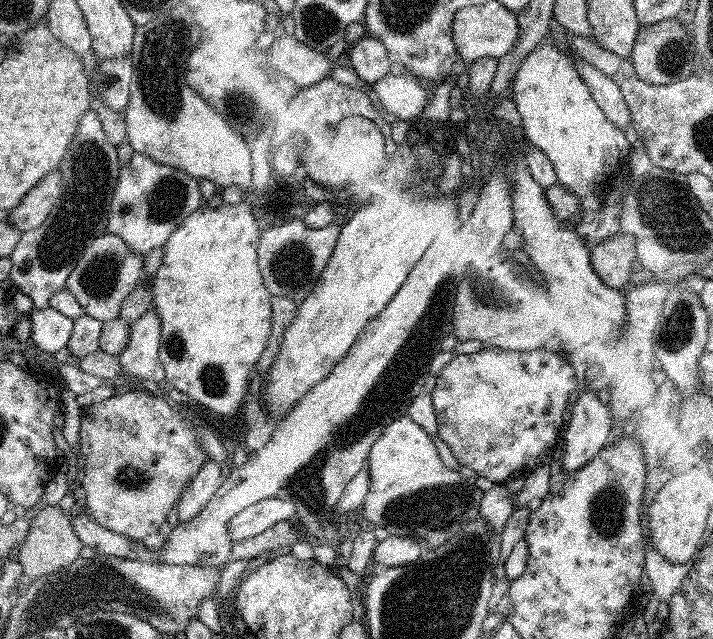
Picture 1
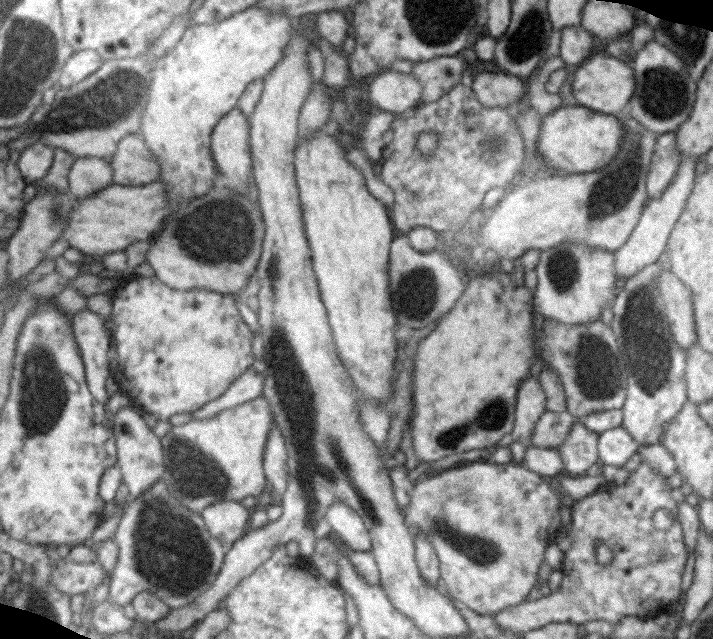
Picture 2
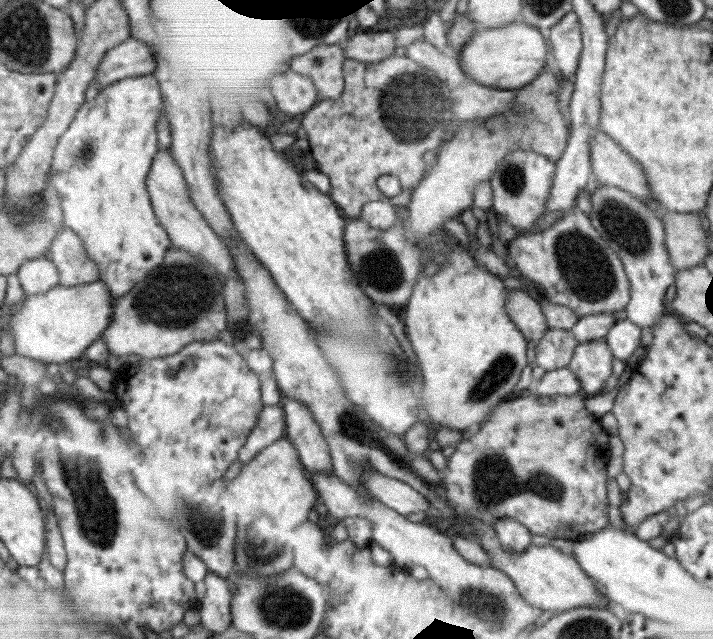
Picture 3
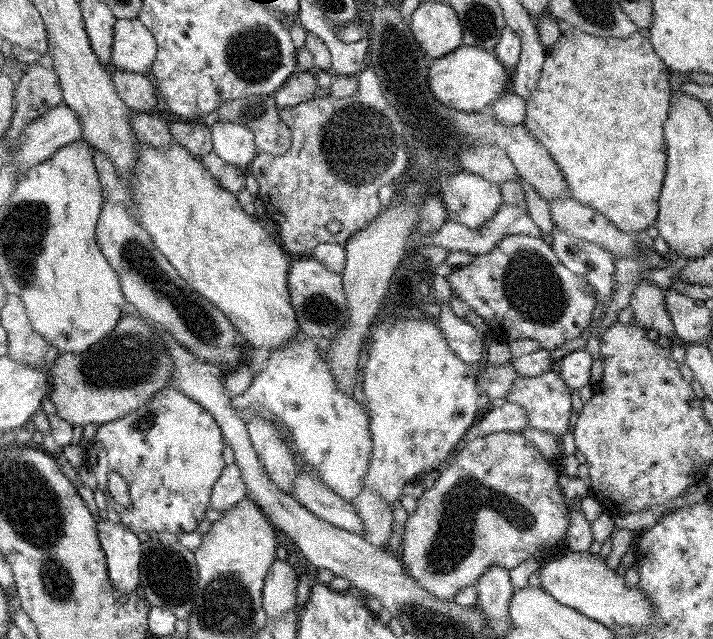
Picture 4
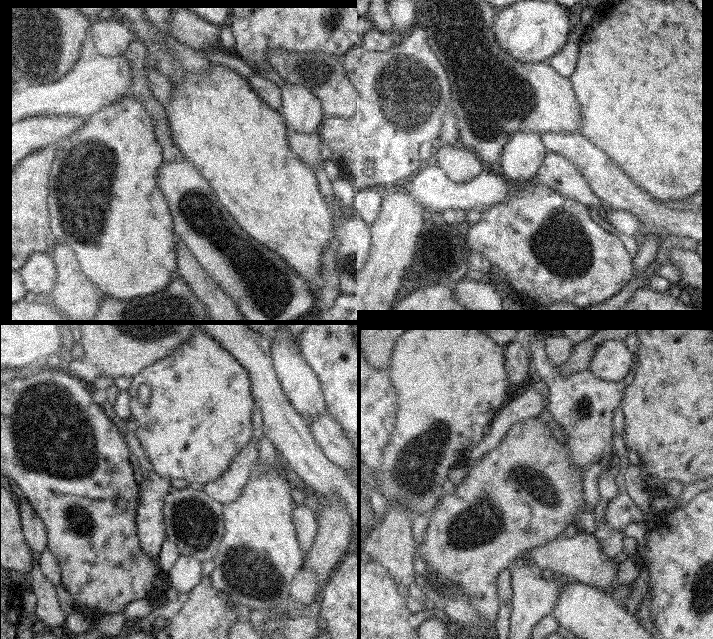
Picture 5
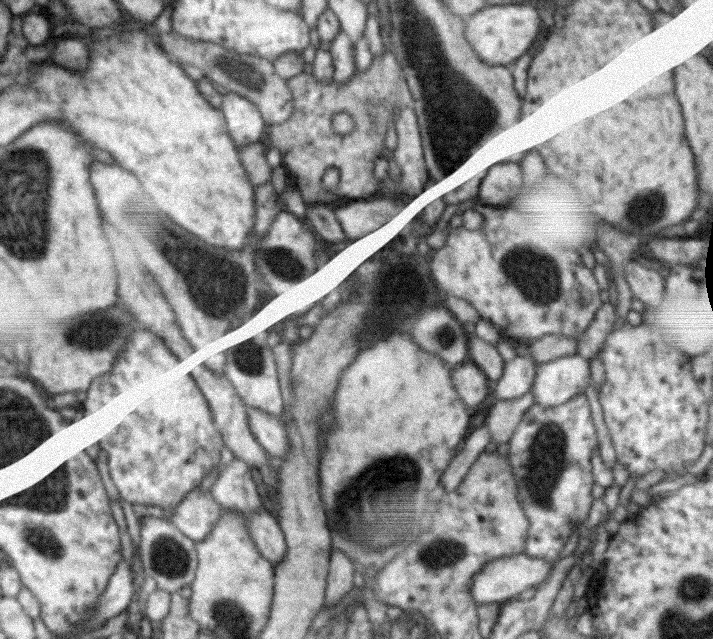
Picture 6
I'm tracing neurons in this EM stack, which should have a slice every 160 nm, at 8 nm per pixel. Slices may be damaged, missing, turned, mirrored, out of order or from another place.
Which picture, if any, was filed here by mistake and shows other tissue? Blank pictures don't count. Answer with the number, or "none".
none

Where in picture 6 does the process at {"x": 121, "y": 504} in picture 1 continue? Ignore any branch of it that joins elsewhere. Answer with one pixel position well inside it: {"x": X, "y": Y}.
{"x": 481, "y": 521}

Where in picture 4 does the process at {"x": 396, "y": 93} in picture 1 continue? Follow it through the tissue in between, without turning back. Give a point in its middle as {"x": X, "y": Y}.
{"x": 233, "y": 143}

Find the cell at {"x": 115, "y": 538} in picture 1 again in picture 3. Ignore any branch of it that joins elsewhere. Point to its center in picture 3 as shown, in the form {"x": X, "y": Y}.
{"x": 677, "y": 417}

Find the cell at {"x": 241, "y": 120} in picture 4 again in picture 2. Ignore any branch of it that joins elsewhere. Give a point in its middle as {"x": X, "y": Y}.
{"x": 439, "y": 75}

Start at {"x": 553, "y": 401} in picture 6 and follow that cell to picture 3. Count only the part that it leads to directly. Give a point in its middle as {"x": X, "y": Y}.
{"x": 624, "y": 338}

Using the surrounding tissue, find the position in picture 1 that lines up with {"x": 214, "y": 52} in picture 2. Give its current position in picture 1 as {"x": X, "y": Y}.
{"x": 595, "y": 132}

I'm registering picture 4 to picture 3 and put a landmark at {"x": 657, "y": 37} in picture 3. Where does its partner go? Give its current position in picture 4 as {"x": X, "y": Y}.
{"x": 597, "y": 59}

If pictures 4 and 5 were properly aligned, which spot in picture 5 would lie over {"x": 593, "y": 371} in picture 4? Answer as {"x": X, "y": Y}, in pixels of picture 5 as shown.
{"x": 639, "y": 359}

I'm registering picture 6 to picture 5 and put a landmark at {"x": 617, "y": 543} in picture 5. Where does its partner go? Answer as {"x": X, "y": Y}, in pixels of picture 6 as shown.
{"x": 590, "y": 562}

